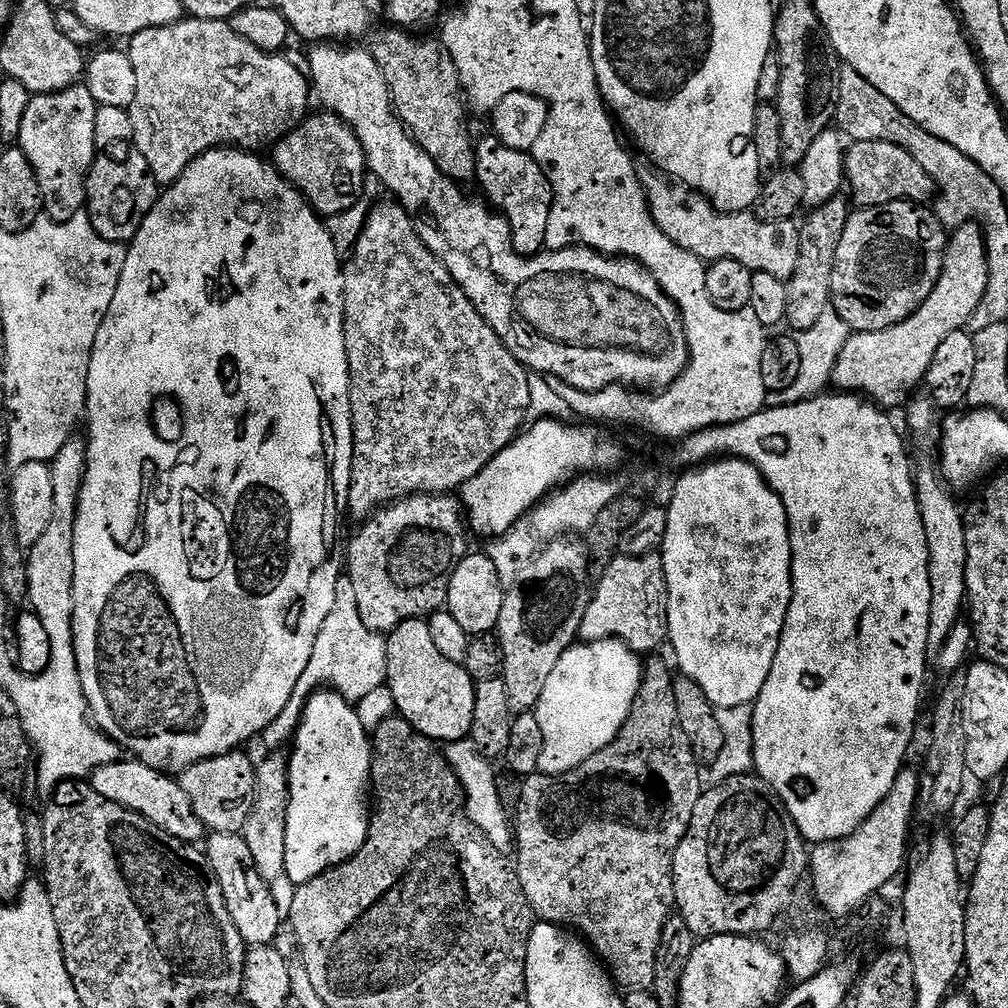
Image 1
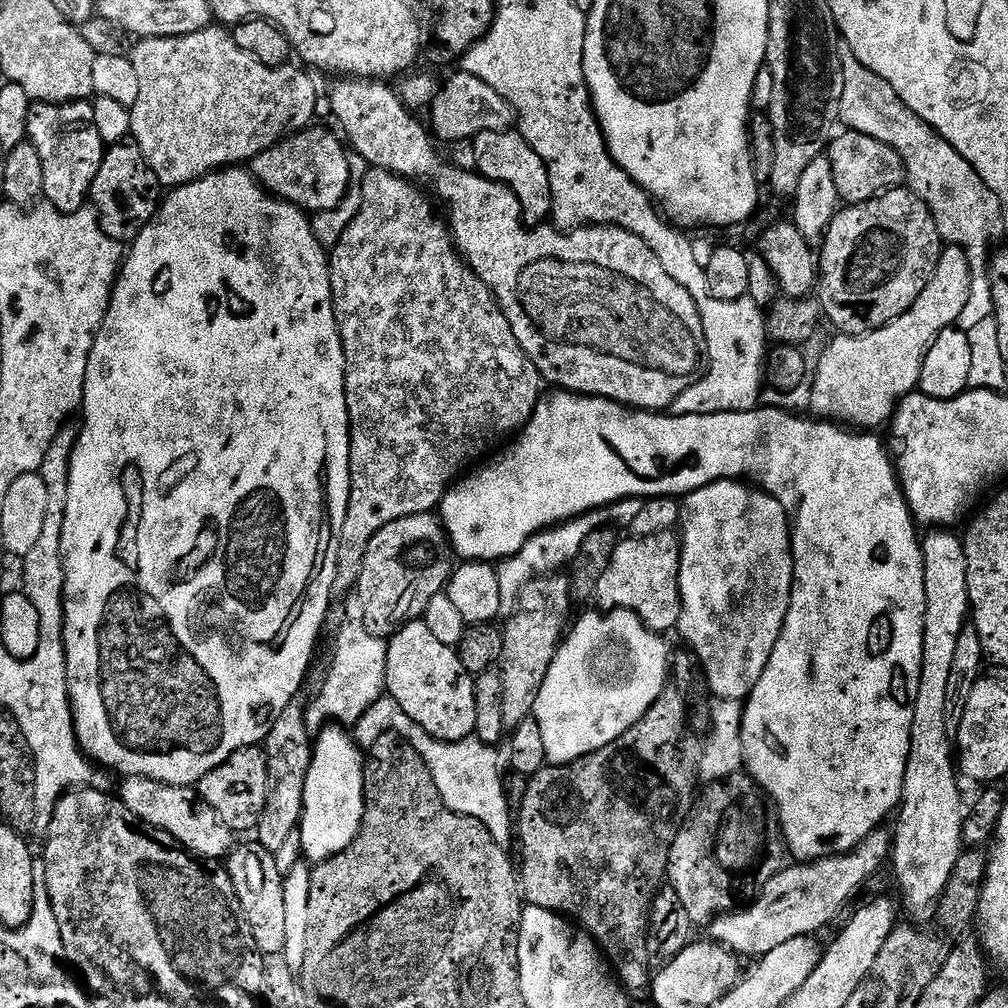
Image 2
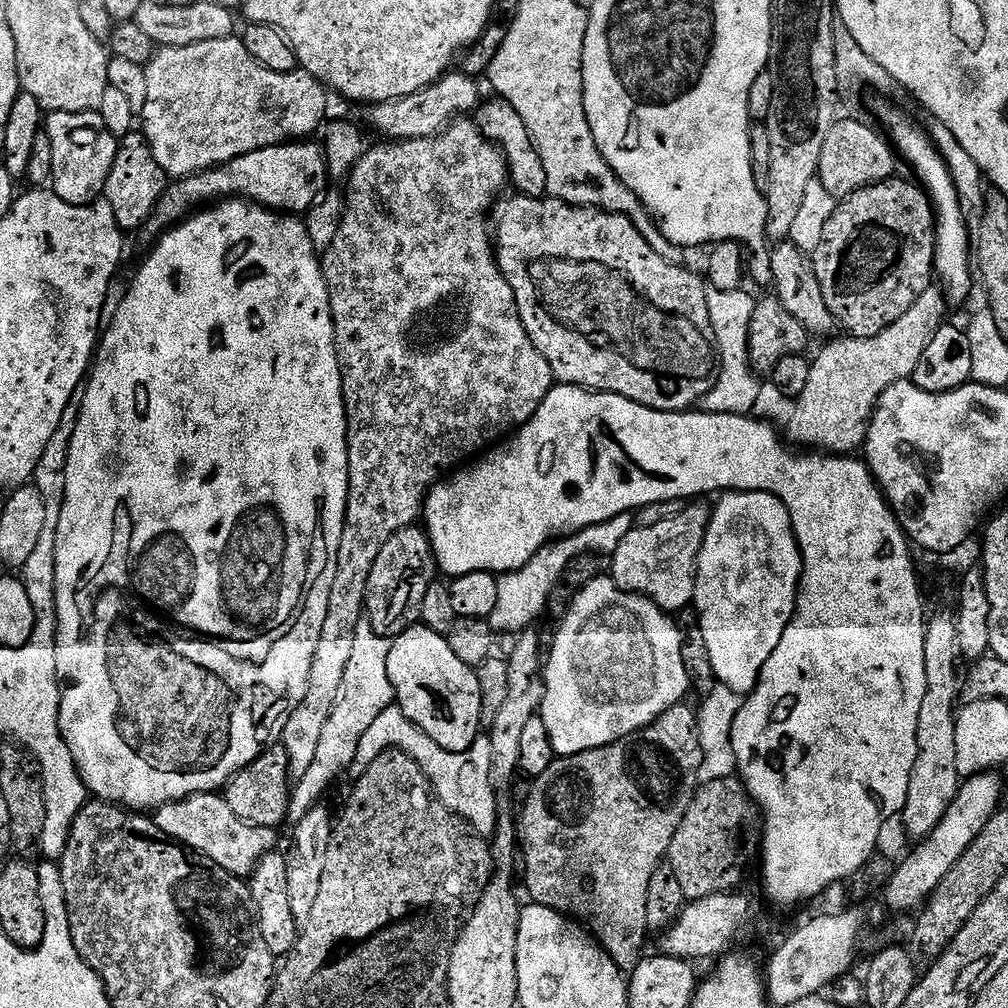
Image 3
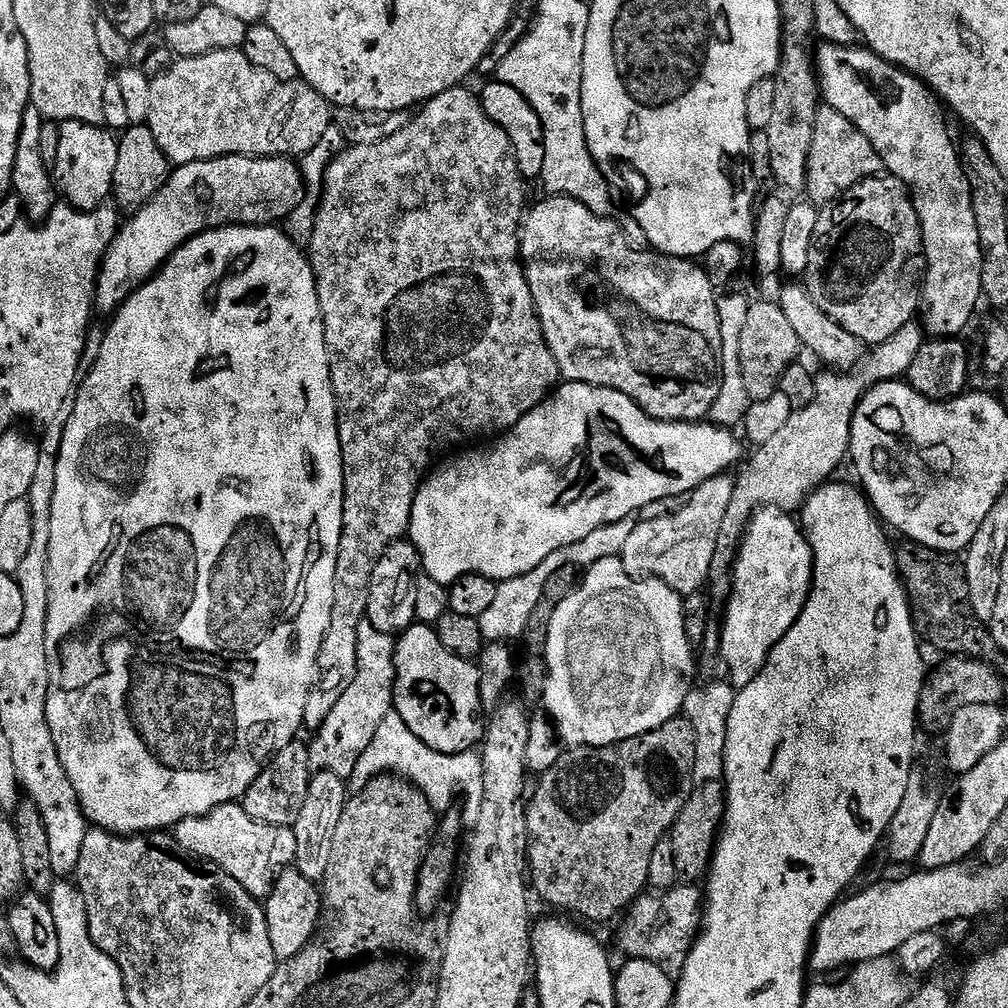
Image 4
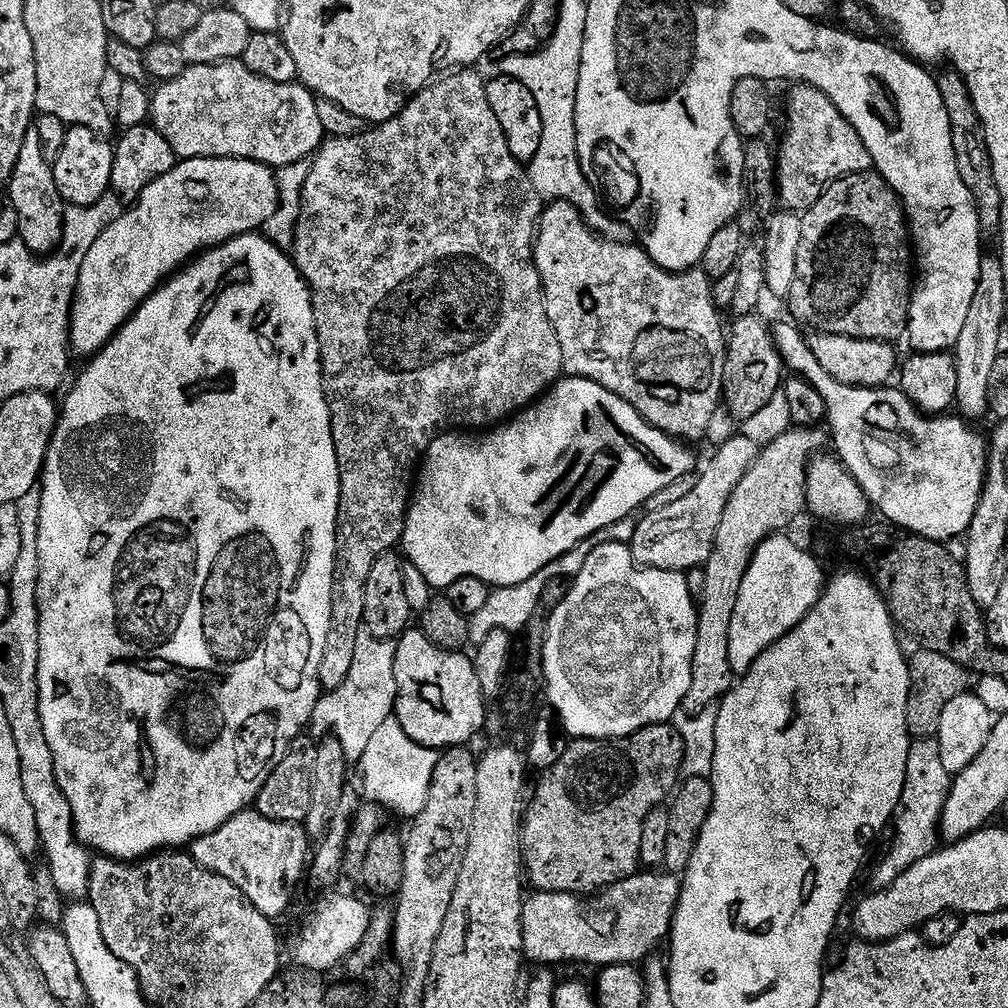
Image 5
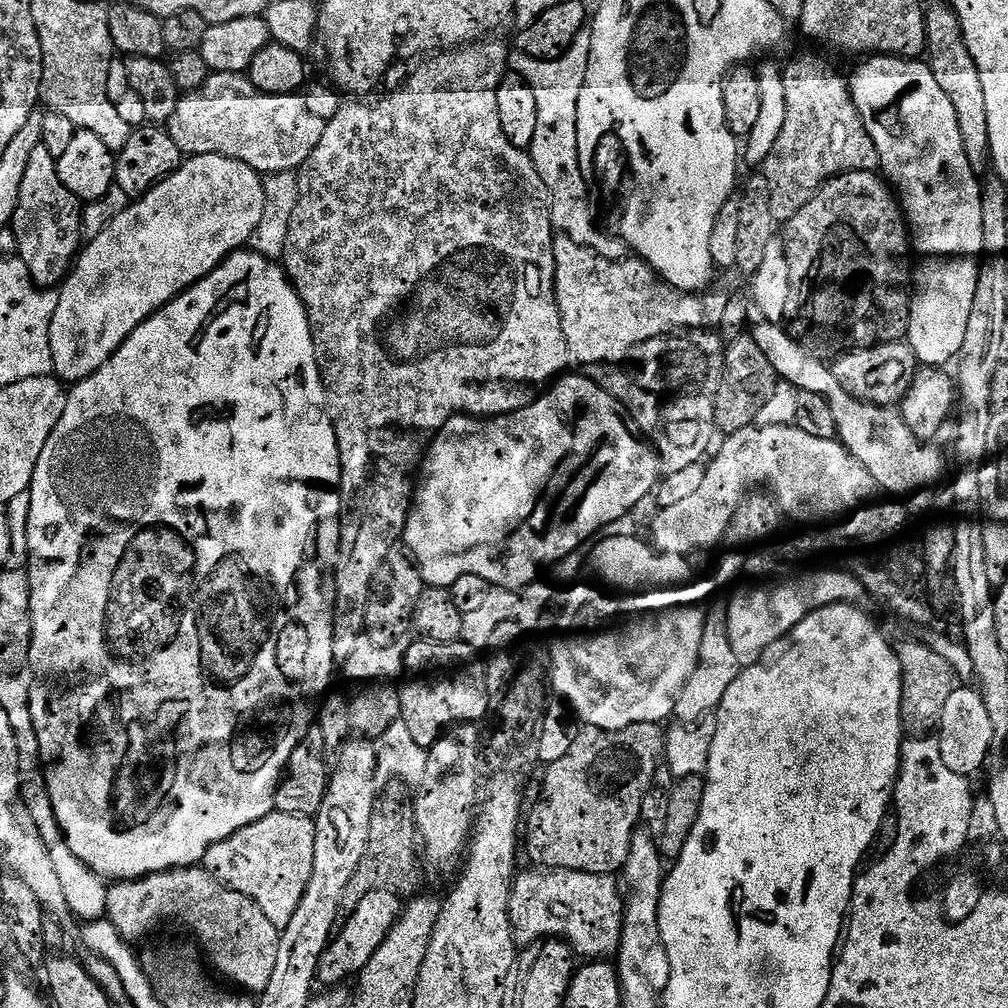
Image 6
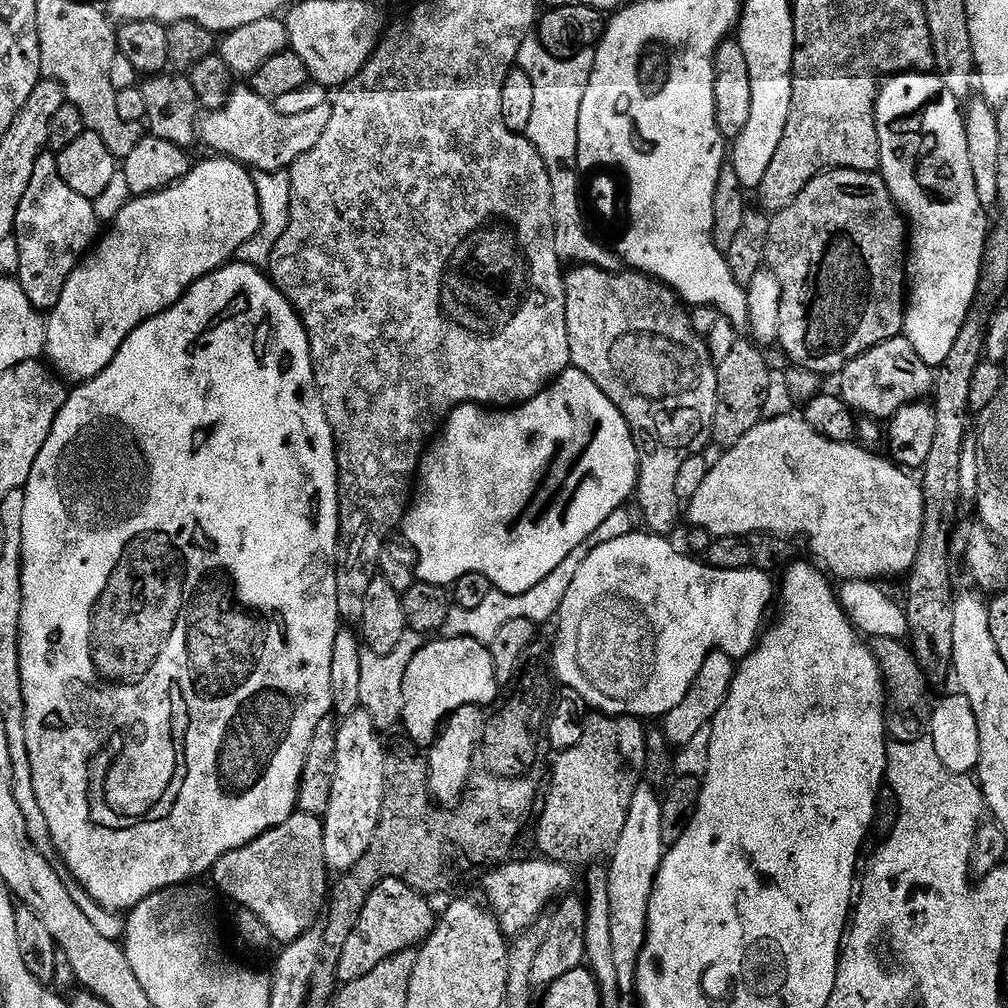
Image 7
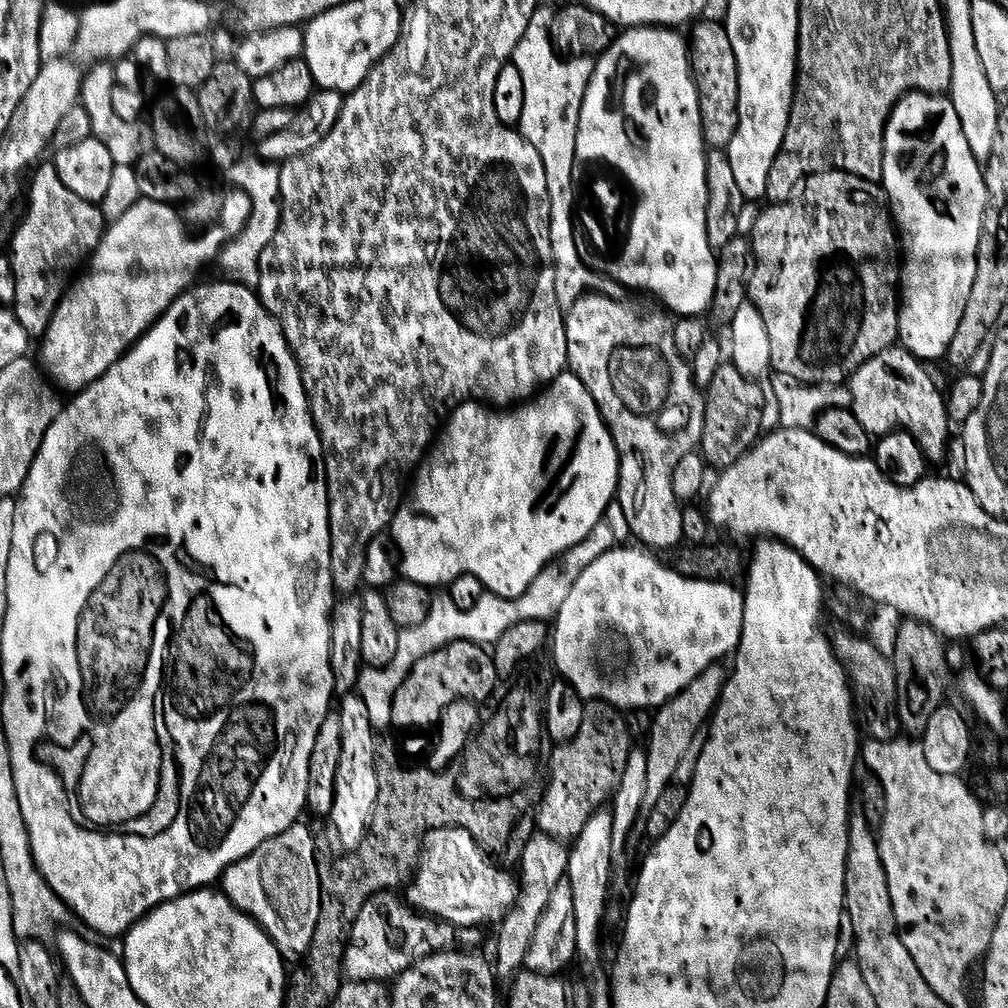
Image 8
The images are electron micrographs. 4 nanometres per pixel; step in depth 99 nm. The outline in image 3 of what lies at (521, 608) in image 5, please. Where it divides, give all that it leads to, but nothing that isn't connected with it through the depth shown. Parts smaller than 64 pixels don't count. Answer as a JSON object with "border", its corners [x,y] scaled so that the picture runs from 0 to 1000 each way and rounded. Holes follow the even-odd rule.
{"border":[[[618,508],[599,519],[588,523],[579,524],[575,528],[567,529],[566,532],[557,533],[545,537],[527,555],[522,562],[514,566],[499,568],[494,573],[494,596],[492,602],[492,621],[488,626],[492,629],[515,629],[529,622],[528,618],[535,613],[543,599],[548,585],[557,578],[559,569],[565,557],[574,555],[578,551],[588,550],[591,552],[605,552],[611,548],[613,541],[621,530],[627,528],[630,523],[630,511]]]}

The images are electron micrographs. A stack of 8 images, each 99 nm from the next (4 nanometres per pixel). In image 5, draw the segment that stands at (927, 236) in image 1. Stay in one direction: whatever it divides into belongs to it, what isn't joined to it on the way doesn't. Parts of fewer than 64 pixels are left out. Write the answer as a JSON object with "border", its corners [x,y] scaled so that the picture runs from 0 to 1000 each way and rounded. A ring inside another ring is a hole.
{"border":[[[868,170],[852,171],[849,175],[836,175],[817,188],[815,196],[808,200],[802,209],[794,214],[796,220],[796,240],[792,240],[792,268],[788,284],[784,284],[784,292],[780,295],[780,302],[786,305],[786,310],[794,317],[802,321],[810,321],[811,326],[822,329],[828,333],[842,333],[852,337],[892,338],[896,329],[902,328],[901,305],[905,303],[907,289],[907,246],[903,241],[903,227],[897,213],[897,203],[889,189],[882,185]]]}

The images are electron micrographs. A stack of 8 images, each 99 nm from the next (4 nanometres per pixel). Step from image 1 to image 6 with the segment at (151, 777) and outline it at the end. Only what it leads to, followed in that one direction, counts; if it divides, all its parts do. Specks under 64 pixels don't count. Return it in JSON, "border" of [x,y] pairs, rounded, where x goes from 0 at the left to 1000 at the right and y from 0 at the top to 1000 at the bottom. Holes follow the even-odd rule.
{"border":[[[271,805],[264,812],[236,823],[228,831],[208,839],[204,843],[200,859],[216,875],[220,875],[228,883],[236,883],[236,887],[244,887],[272,915],[272,919],[281,922],[288,919],[288,911],[292,911],[292,905],[300,895],[304,887],[304,881],[308,879],[308,871],[312,863],[312,827],[313,826],[313,814],[309,810],[293,810],[283,806]]]}

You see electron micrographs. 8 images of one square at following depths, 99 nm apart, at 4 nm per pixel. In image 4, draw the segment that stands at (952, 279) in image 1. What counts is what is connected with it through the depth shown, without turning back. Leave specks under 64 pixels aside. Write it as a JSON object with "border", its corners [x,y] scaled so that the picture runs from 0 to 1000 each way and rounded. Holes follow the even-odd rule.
{"border":[[[906,319],[895,323],[887,335],[868,342],[858,352],[852,367],[844,371],[837,367],[817,367],[817,370],[813,370],[810,373],[808,397],[799,405],[787,407],[784,415],[773,425],[772,431],[766,432],[759,441],[747,447],[742,461],[741,456],[737,461],[738,469],[729,473],[724,502],[720,502],[720,510],[710,528],[708,558],[704,558],[700,580],[707,596],[721,596],[726,587],[726,564],[746,511],[753,504],[774,504],[783,510],[789,509],[789,504],[790,507],[797,505],[802,493],[811,484],[828,473],[825,471],[832,466],[833,459],[842,455],[844,419],[858,389],[877,377],[894,376],[900,370],[903,359],[907,359],[907,351],[911,351],[918,336],[918,326]]]}

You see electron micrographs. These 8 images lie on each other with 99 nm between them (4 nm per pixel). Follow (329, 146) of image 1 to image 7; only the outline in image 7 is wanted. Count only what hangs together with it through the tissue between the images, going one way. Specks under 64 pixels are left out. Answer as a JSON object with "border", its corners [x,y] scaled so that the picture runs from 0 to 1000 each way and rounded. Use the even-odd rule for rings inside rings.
{"border":[[[225,157],[210,158],[214,159],[202,159],[199,163],[192,164],[190,168],[188,166],[183,175],[170,184],[172,187],[164,185],[158,189],[148,190],[146,193],[128,197],[128,202],[124,206],[122,203],[114,211],[113,217],[110,219],[112,222],[111,227],[107,230],[107,235],[103,239],[100,237],[88,249],[87,253],[79,259],[79,263],[71,269],[65,284],[60,287],[60,293],[51,307],[51,310],[53,309],[52,314],[49,313],[46,317],[44,331],[46,357],[57,370],[60,368],[65,376],[75,377],[71,379],[86,379],[93,376],[97,371],[101,371],[101,367],[105,367],[105,363],[109,363],[109,359],[117,351],[117,347],[123,342],[125,335],[134,325],[141,323],[150,313],[155,313],[159,310],[164,310],[166,306],[173,305],[187,291],[190,283],[196,281],[201,274],[207,274],[209,270],[221,266],[237,251],[241,242],[248,240],[248,236],[252,236],[256,232],[258,228],[258,197],[256,196],[254,180],[248,174],[247,168],[243,164],[235,163],[234,160]]]}

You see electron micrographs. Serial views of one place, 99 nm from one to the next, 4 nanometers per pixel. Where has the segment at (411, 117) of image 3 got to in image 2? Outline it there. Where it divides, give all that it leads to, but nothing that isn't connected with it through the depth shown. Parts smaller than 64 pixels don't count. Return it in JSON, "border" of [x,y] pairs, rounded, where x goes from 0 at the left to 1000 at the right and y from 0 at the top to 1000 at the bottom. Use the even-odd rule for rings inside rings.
{"border":[[[454,69],[448,77],[444,78],[434,90],[432,98],[427,104],[429,111],[430,134],[440,141],[456,141],[467,139],[476,131],[494,129],[495,131],[507,130],[512,121],[512,114],[508,103],[498,97],[488,85],[473,77],[470,73]]]}

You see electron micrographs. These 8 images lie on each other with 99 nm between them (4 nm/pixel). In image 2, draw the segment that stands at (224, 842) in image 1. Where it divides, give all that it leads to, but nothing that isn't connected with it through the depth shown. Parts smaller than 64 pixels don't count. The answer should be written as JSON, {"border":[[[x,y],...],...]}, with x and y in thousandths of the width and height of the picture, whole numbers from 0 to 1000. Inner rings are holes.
{"border":[[[254,833],[240,839],[235,838],[224,853],[224,860],[229,874],[232,875],[233,885],[236,887],[237,894],[240,895],[241,905],[253,929],[253,937],[259,947],[266,950],[281,947],[284,938],[282,865],[281,862],[278,863],[275,853],[277,852],[270,845],[260,840]]]}

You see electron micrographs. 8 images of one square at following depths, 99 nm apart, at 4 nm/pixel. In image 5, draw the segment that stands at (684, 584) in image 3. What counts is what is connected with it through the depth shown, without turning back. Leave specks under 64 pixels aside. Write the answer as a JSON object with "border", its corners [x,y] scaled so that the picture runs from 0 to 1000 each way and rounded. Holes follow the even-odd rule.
{"border":[[[732,431],[720,442],[709,445],[706,457],[698,464],[694,473],[689,473],[690,481],[680,492],[664,498],[660,504],[636,515],[629,534],[625,539],[631,559],[641,563],[665,565],[682,569],[687,563],[697,563],[708,546],[708,534],[712,518],[716,518],[716,506],[724,490],[736,478],[743,462],[749,458],[752,441],[737,431]]]}

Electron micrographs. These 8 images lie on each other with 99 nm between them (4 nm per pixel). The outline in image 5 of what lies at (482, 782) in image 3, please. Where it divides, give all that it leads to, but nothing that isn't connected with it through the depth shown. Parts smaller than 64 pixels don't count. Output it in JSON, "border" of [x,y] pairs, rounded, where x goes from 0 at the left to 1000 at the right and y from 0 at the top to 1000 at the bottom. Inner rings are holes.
{"border":[[[392,712],[384,714],[379,716],[379,721],[371,728],[367,740],[363,740],[363,748],[359,748],[355,755],[356,785],[366,798],[376,799],[387,806],[395,806],[399,810],[405,810],[404,812],[411,812],[419,808],[419,804],[423,804],[423,796],[427,792],[427,778],[436,755],[434,743],[411,736],[411,732],[407,732],[407,728],[399,724]]]}

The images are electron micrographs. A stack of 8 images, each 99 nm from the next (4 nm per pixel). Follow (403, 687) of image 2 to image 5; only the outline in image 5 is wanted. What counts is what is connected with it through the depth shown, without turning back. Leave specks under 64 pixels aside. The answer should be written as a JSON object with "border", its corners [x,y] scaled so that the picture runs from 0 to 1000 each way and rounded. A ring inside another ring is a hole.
{"border":[[[406,625],[393,635],[391,712],[411,736],[424,742],[443,744],[463,739],[463,734],[481,725],[482,693],[469,656],[460,650],[459,646],[436,643],[417,625]]]}

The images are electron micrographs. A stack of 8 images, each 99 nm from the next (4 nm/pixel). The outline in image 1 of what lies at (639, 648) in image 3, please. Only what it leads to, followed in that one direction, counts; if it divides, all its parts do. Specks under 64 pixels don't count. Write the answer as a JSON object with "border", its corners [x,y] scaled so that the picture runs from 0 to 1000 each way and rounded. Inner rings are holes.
{"border":[[[584,635],[563,643],[554,653],[554,661],[550,661],[530,703],[541,732],[535,765],[542,770],[557,770],[605,740],[629,700],[637,676],[636,652],[617,635]]]}

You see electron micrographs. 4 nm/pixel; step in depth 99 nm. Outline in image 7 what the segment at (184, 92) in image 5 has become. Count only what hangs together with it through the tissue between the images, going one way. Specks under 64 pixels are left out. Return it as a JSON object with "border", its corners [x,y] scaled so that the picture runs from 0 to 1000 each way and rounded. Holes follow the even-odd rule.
{"border":[[[246,85],[236,88],[230,96],[227,94],[214,109],[215,111],[208,112],[203,119],[201,116],[196,127],[197,134],[200,137],[202,134],[203,141],[214,150],[211,152],[259,171],[277,172],[279,169],[289,168],[293,159],[300,157],[300,153],[304,153],[313,144],[315,137],[321,131],[321,126],[325,123],[324,114],[316,110],[302,112],[299,115],[281,115],[273,107],[271,100],[263,99]]]}

